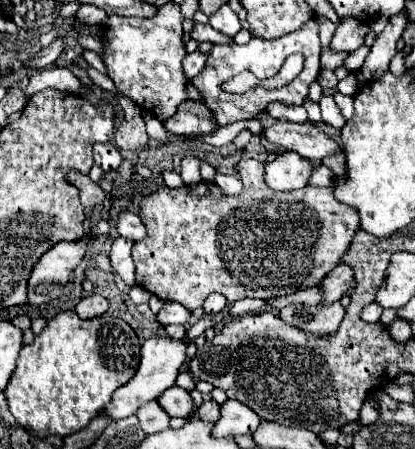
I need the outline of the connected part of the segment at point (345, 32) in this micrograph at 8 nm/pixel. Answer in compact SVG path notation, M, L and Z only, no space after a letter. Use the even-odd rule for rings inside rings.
M340 20L336 34L330 42L330 50L334 52L354 52L364 44L364 36L368 32L368 26L360 20Z

